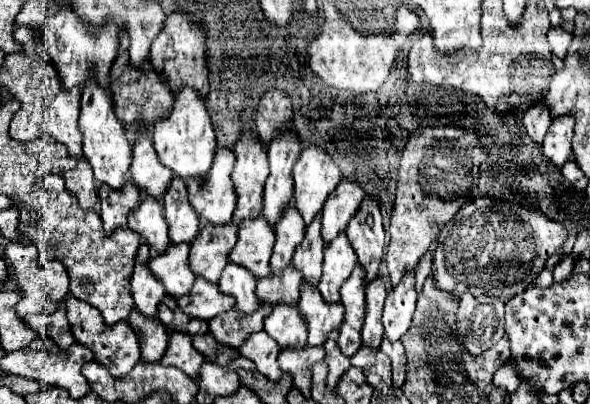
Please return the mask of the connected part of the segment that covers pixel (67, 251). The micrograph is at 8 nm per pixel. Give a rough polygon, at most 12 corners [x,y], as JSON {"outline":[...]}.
{"outline":[[76,197],[38,225],[20,223],[40,253],[62,261],[70,293],[106,325],[134,309],[130,273],[142,243],[106,235]]}

